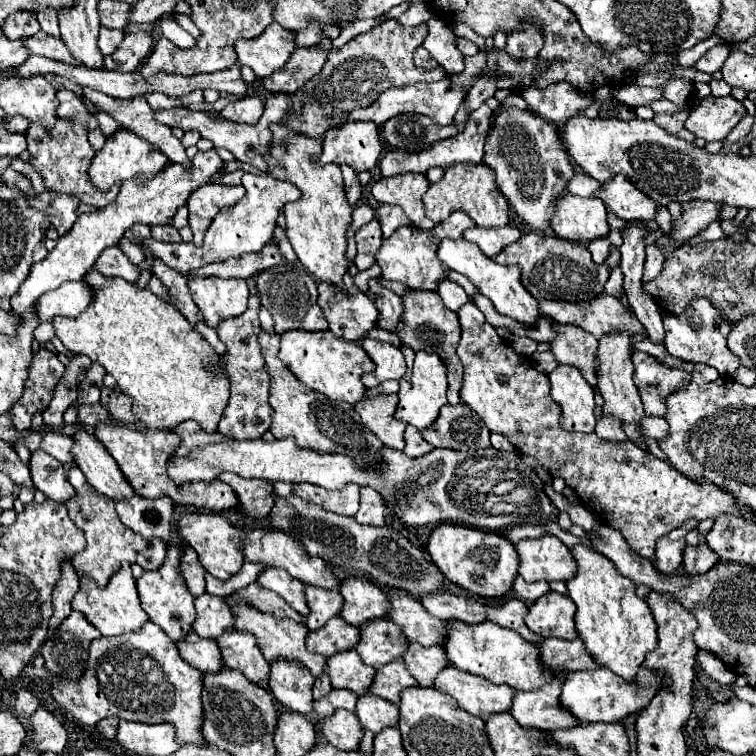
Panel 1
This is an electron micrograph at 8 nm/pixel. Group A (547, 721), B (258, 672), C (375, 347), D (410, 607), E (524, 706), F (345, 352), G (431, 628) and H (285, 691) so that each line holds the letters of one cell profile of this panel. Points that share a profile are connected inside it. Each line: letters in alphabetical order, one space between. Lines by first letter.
A E
B
C
D G
F
H

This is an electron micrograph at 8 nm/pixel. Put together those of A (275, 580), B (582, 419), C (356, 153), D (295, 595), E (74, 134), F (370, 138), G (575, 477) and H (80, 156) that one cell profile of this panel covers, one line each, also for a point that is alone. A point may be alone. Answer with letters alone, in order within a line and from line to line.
A D
B
C F
E H
G

